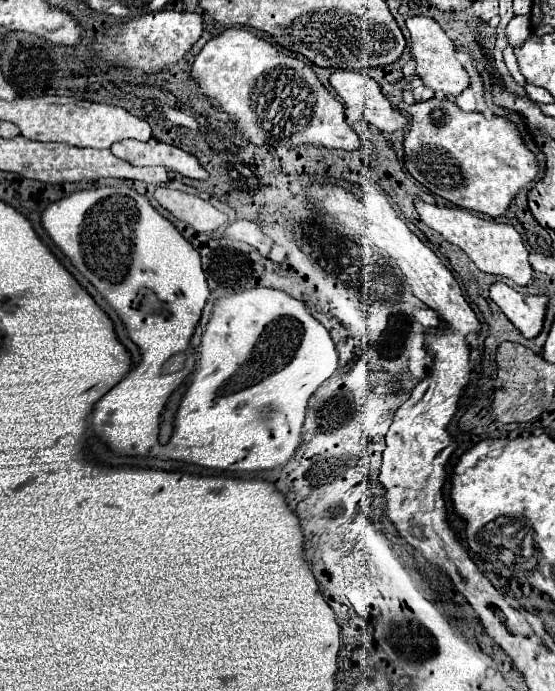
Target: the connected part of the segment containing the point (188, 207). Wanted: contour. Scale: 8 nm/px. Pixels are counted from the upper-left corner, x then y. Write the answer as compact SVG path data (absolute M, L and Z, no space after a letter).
M158 187L154 193L154 199L166 211L170 211L176 219L188 223L196 231L214 231L228 221L228 217L222 211L218 211L214 205L210 205L208 201L204 201L196 195Z

